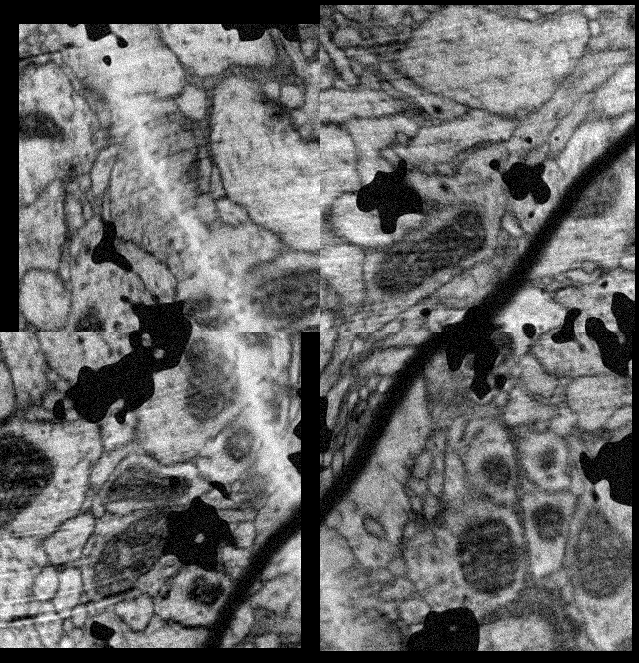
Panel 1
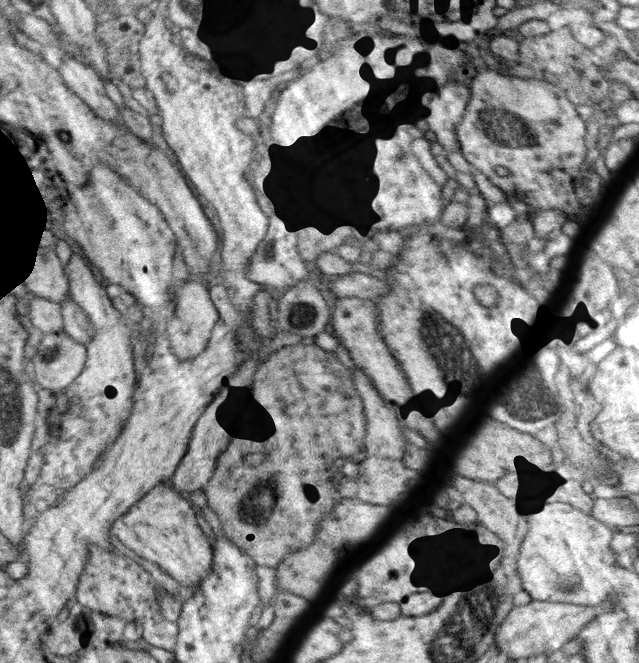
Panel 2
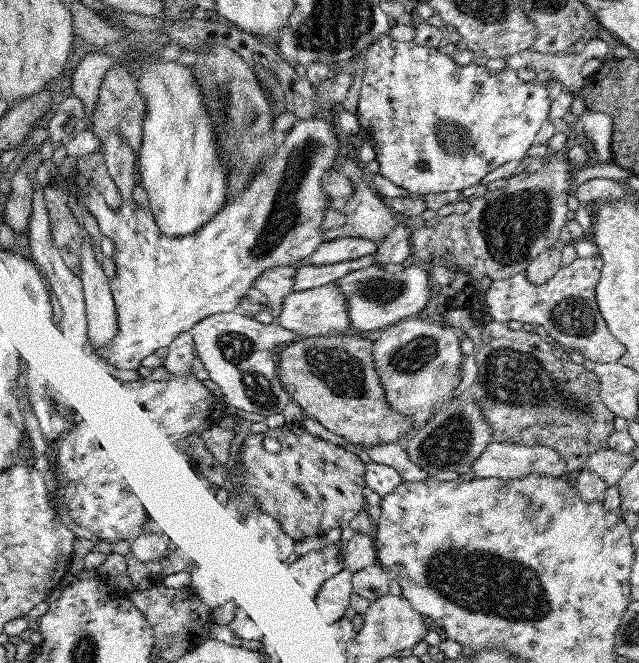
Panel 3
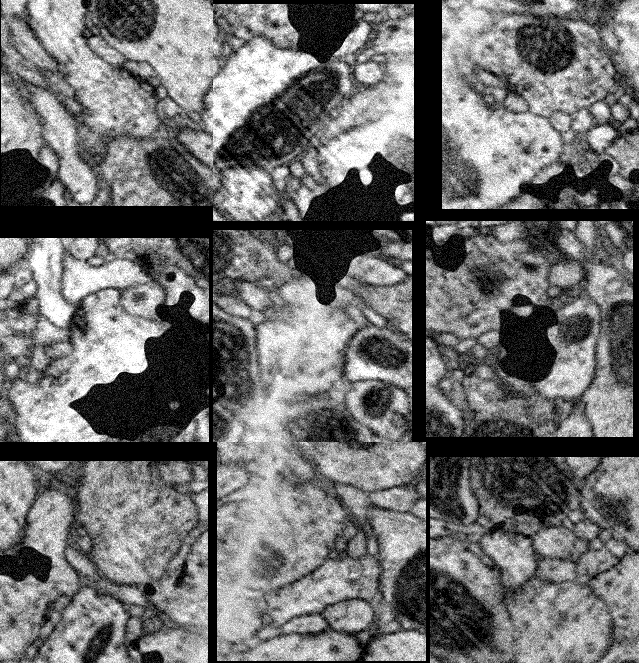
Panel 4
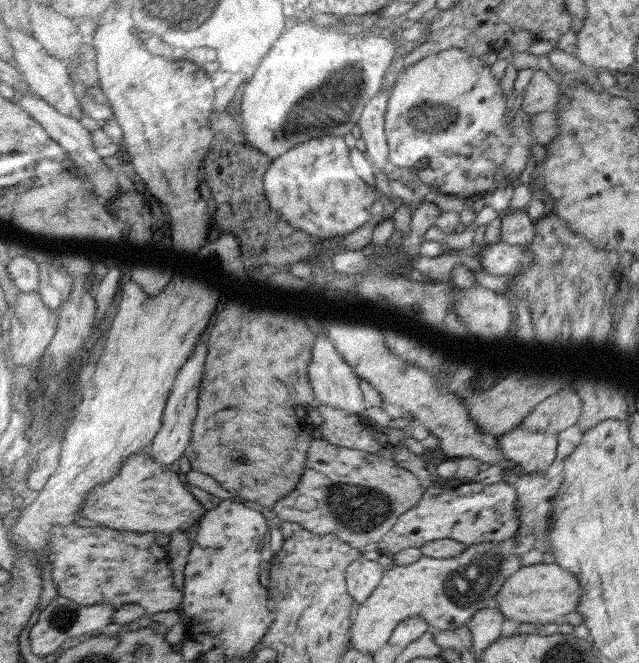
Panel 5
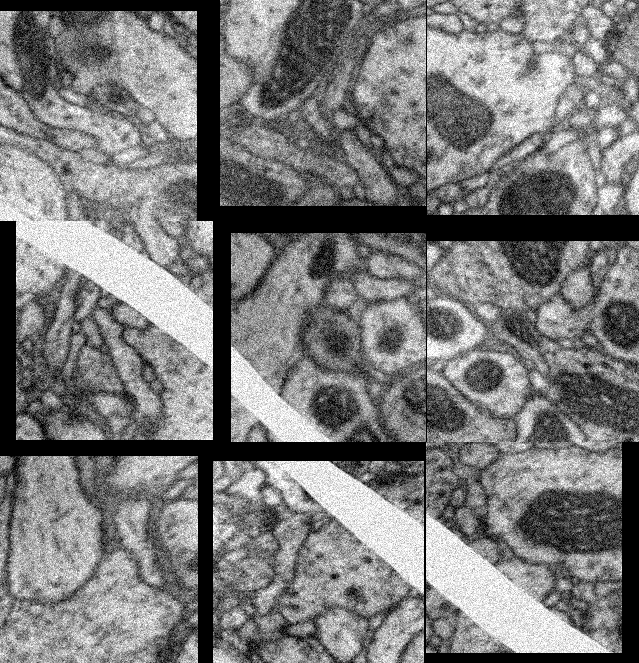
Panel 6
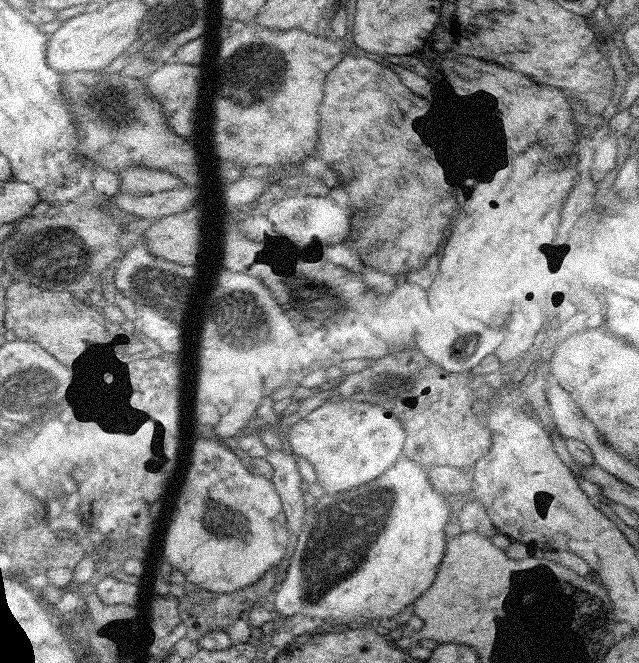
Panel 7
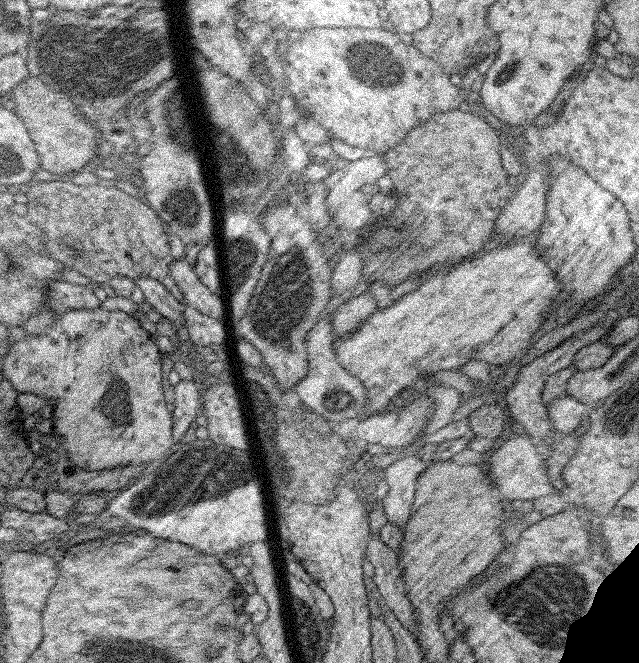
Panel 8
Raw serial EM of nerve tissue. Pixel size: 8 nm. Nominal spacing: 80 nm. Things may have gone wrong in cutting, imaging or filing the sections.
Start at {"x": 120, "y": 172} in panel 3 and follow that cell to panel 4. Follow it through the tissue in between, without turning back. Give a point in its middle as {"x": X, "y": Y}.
{"x": 61, "y": 129}

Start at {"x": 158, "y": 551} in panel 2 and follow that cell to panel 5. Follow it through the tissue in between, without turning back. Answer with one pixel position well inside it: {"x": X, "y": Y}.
{"x": 142, "y": 497}

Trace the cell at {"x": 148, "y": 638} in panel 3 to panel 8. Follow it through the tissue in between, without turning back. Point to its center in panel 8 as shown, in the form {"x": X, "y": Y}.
{"x": 544, "y": 21}

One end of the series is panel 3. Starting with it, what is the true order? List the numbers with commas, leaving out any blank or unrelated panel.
3, 6, 1, 4, 8, 7, 5, 2

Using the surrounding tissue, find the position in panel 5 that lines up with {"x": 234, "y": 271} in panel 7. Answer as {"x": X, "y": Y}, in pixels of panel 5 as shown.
{"x": 404, "y": 351}

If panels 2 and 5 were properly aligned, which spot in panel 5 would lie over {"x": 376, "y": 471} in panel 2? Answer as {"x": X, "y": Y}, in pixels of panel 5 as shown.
{"x": 333, "y": 417}

